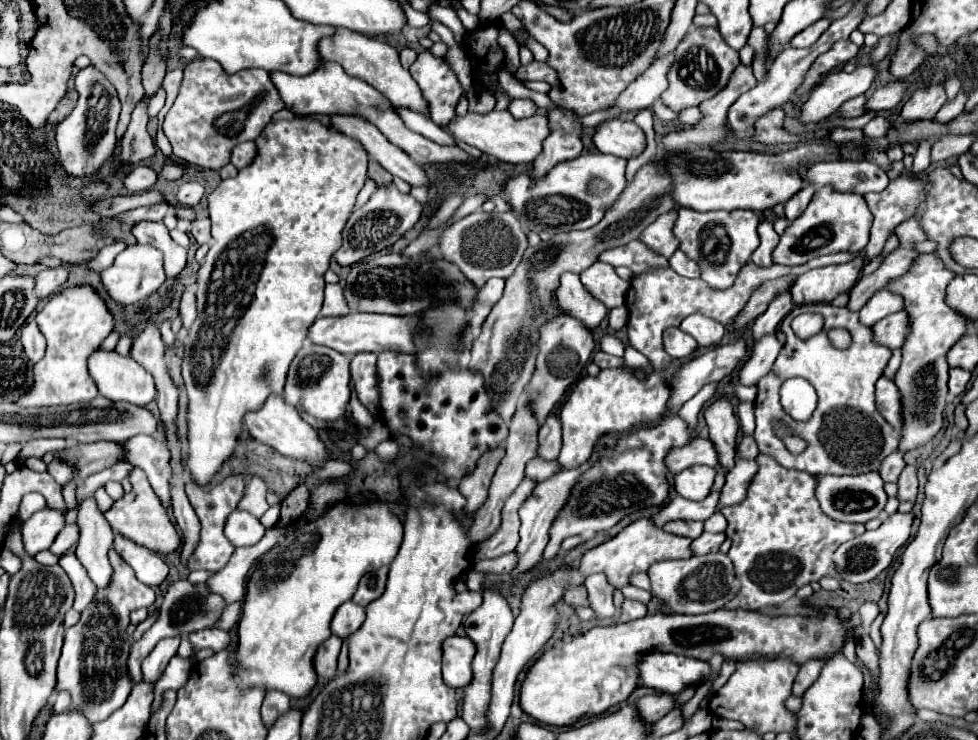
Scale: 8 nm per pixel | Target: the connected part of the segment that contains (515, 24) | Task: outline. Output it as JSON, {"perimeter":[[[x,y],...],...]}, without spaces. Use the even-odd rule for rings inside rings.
{"perimeter":[[[512,12],[502,14],[502,16],[500,16],[500,22],[502,22],[502,26],[506,26],[506,30],[510,30],[510,32],[518,32],[518,28],[524,28],[522,22],[520,22]]]}

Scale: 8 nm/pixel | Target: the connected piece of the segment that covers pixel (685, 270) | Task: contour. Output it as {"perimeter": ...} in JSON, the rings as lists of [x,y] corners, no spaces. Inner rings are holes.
{"perimeter":[[[676,250],[668,262],[670,262],[670,268],[672,268],[674,272],[678,272],[680,276],[686,276],[686,278],[700,278],[698,264],[694,264],[690,258],[686,258],[686,254],[684,254],[682,250]]]}

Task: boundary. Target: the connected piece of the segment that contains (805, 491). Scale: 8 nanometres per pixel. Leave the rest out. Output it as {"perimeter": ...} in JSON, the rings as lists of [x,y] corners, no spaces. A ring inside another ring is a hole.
{"perimeter":[[[758,454],[756,462],[758,472],[752,478],[746,500],[722,510],[728,520],[728,538],[732,540],[728,558],[734,562],[734,574],[740,588],[736,598],[726,604],[728,610],[764,610],[764,606],[782,604],[796,594],[796,588],[816,582],[822,576],[840,578],[832,562],[834,550],[842,542],[866,532],[864,524],[836,522],[820,510],[814,496],[814,476],[786,470],[766,454]],[[774,554],[792,558],[766,558]]]}

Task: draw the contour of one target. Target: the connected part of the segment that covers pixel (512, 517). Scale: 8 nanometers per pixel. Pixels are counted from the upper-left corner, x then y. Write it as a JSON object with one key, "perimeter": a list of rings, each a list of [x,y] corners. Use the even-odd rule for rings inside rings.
{"perimeter":[[[526,478],[516,490],[514,494],[506,500],[504,510],[502,510],[502,526],[500,530],[488,538],[486,542],[482,542],[476,550],[474,550],[474,558],[498,558],[504,556],[508,552],[516,550],[518,544],[518,528],[520,528],[520,516],[518,510],[522,506],[522,502],[526,502],[526,498],[532,494],[532,490],[538,486],[536,480]]]}

